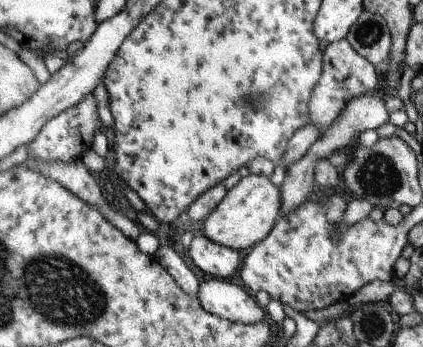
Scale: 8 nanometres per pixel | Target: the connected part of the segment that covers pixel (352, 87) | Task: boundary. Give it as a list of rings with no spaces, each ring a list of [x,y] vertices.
[[[347,39],[330,43],[322,57],[322,76],[318,84],[312,90],[310,104],[308,104],[309,122],[312,122],[320,135],[324,134],[340,116],[340,112],[346,108],[346,104],[356,98],[364,96],[368,92],[380,90],[380,81],[376,67],[370,64],[366,58],[358,54]]]

